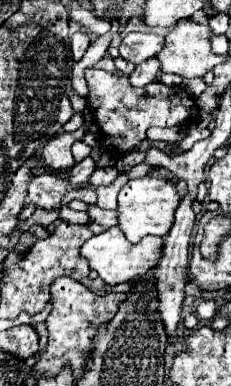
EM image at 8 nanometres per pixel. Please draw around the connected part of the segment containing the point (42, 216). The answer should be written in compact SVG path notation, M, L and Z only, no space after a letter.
M37 208L30 218L23 223L18 224L16 228L19 228L19 230L24 233L35 224L41 224L45 227L48 227L50 224L53 224L58 217L59 210L47 211L45 209Z

